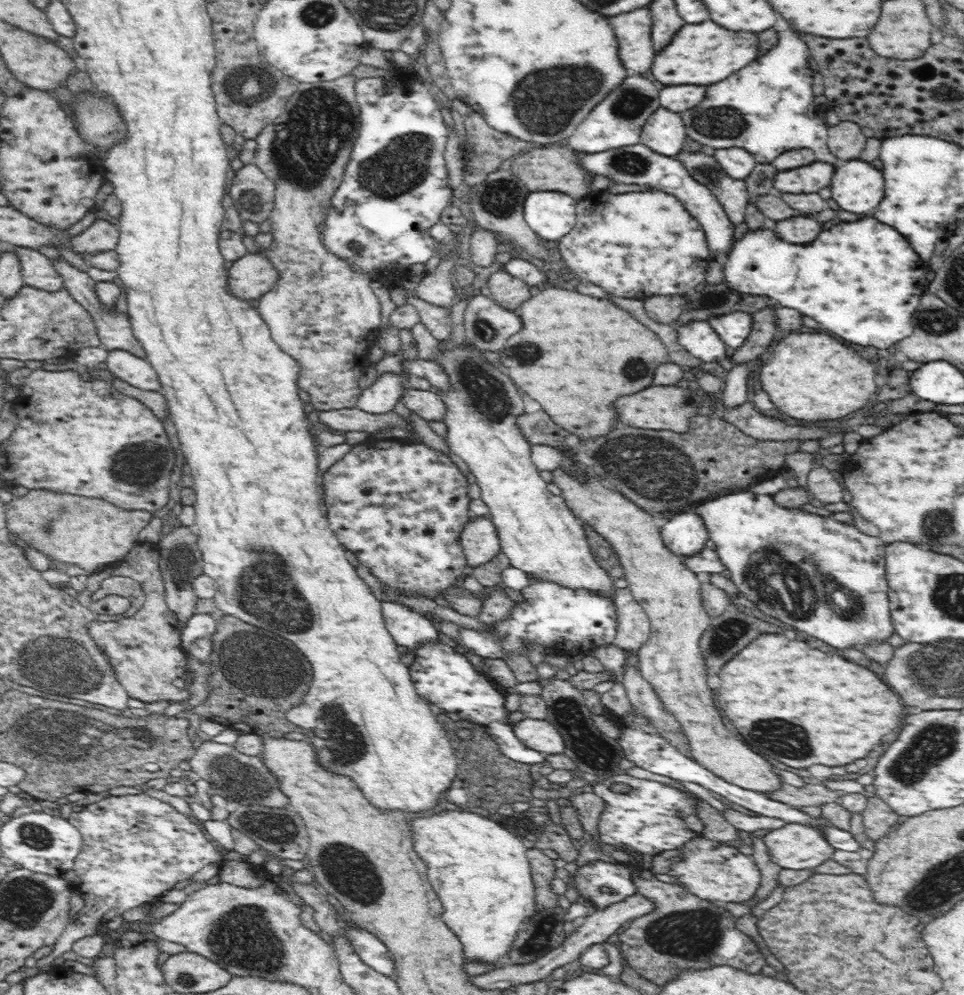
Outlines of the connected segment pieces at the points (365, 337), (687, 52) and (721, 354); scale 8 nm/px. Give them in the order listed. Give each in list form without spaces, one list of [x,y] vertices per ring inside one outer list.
[[[346,75],[333,81],[299,83],[298,90],[288,99],[284,112],[278,115],[256,136],[254,164],[276,187],[274,206],[270,213],[272,244],[264,256],[278,269],[280,278],[272,290],[259,298],[258,313],[264,319],[274,342],[300,363],[298,386],[311,397],[311,405],[318,411],[357,408],[361,394],[336,394],[338,384],[330,384],[334,372],[356,370],[348,364],[366,356],[380,324],[380,301],[370,289],[371,279],[359,274],[343,259],[328,252],[321,241],[323,222],[330,210],[330,198],[342,182],[344,166],[351,157],[352,144],[359,135],[359,104],[355,97],[356,77]]]
[[[706,20],[702,24],[686,24],[682,32],[674,38],[674,42],[656,56],[656,64],[652,66],[654,78],[662,84],[716,84],[734,74],[736,70],[748,66],[759,58],[758,35],[749,32],[732,32],[724,30],[720,24]]]
[[[708,321],[682,324],[677,328],[677,341],[704,362],[724,362],[728,347]]]

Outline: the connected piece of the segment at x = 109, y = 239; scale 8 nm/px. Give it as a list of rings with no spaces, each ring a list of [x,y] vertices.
[[[98,218],[82,233],[72,238],[70,248],[76,254],[115,250],[118,239],[119,227],[113,222]]]

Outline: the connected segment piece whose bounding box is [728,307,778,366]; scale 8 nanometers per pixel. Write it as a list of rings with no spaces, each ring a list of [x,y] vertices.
[[[774,307],[764,308],[764,310],[756,312],[752,318],[753,326],[746,342],[740,348],[734,349],[734,352],[728,358],[732,362],[732,366],[764,357],[764,352],[767,351],[772,344],[772,340],[774,340],[774,334],[778,332]]]

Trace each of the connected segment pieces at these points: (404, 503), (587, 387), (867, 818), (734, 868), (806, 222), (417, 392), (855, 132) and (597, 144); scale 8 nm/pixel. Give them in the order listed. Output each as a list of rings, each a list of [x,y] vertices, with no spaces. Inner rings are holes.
[[[370,436],[365,442],[320,477],[322,506],[330,531],[377,580],[395,588],[401,596],[423,596],[430,600],[440,597],[442,590],[455,586],[458,578],[464,578],[467,573],[468,564],[460,538],[464,526],[472,519],[468,480],[449,456],[423,443],[398,444],[398,440],[392,440],[384,441],[388,448],[382,448],[382,441]]]
[[[551,287],[541,290],[540,294],[522,303],[517,312],[522,316],[524,328],[514,334],[499,352],[502,365],[508,368],[506,373],[520,392],[523,391],[540,403],[556,425],[583,440],[610,434],[615,427],[612,426],[612,418],[600,416],[616,416],[612,408],[616,396],[634,394],[652,386],[654,370],[669,360],[665,344],[654,331],[650,332],[648,328],[644,328],[628,312],[616,308],[608,300],[584,296],[578,291]],[[598,384],[606,384],[606,388],[612,392],[598,394]]]
[[[868,795],[866,808],[862,812],[864,834],[876,842],[890,833],[890,828],[900,822],[900,815],[895,813],[890,805],[876,796]]]
[[[700,836],[700,838],[692,838],[682,850],[682,860],[679,861],[679,863],[674,863],[678,864],[678,866],[671,866],[670,870],[668,872],[668,875],[673,876],[676,879],[676,885],[684,888],[685,890],[688,890],[688,892],[692,893],[694,897],[702,898],[702,900],[706,900],[710,903],[713,902],[718,902],[718,901],[724,901],[726,903],[749,903],[752,901],[752,898],[756,896],[756,890],[760,888],[760,882],[761,882],[761,873],[760,869],[757,866],[757,864],[753,861],[752,857],[748,855],[744,855],[742,852],[739,852],[738,849],[734,846],[728,845],[728,843],[725,843],[724,841],[716,841],[712,839],[707,839],[706,837]]]
[[[794,216],[788,220],[778,220],[774,222],[773,228],[780,239],[796,244],[814,242],[822,230],[822,226],[816,219],[806,218],[806,216]]]
[[[411,387],[403,392],[401,401],[411,413],[416,413],[427,422],[441,422],[445,418],[447,407],[436,391]]]
[[[840,121],[828,127],[828,148],[841,162],[858,159],[866,148],[866,139],[860,125],[852,121]]]
[[[630,74],[630,78],[624,80],[624,84],[620,84],[620,88],[614,88],[604,102],[600,102],[584,122],[578,124],[574,136],[570,138],[570,146],[578,152],[604,152],[604,150],[612,150],[612,148],[620,148],[620,146],[630,146],[630,144],[638,144],[640,142],[640,130],[646,124],[648,116],[660,106],[658,102],[658,88],[654,82],[640,78],[638,74]]]

